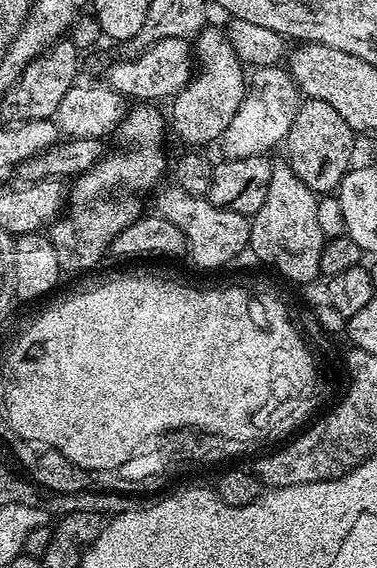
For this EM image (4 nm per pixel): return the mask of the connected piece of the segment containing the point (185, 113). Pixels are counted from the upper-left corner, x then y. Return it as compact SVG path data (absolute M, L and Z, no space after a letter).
M205 27L200 30L194 41L194 53L197 58L200 57L208 66L204 70L197 72L189 81L188 86L171 98L172 117L170 113L170 129L177 133L182 140L185 141L185 146L188 147L208 147L211 143L219 142L223 137L226 127L230 127L234 115L238 111L238 107L246 100L246 72L245 66L242 64L240 56L236 54L236 49L225 30L212 29L213 27Z

